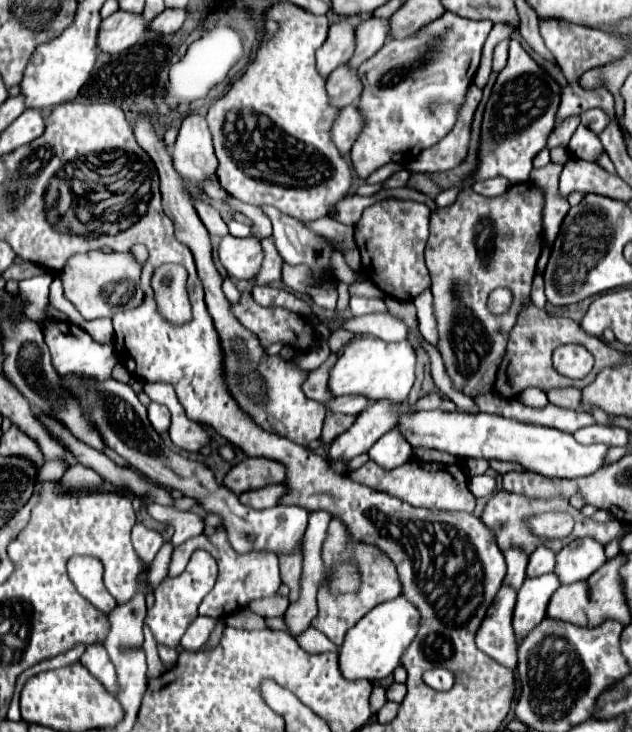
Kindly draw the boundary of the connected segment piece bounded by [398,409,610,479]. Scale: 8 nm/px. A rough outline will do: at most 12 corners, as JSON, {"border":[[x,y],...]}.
{"border":[[414,411],[412,447],[514,461],[552,479],[596,473],[608,445],[490,413]]}

